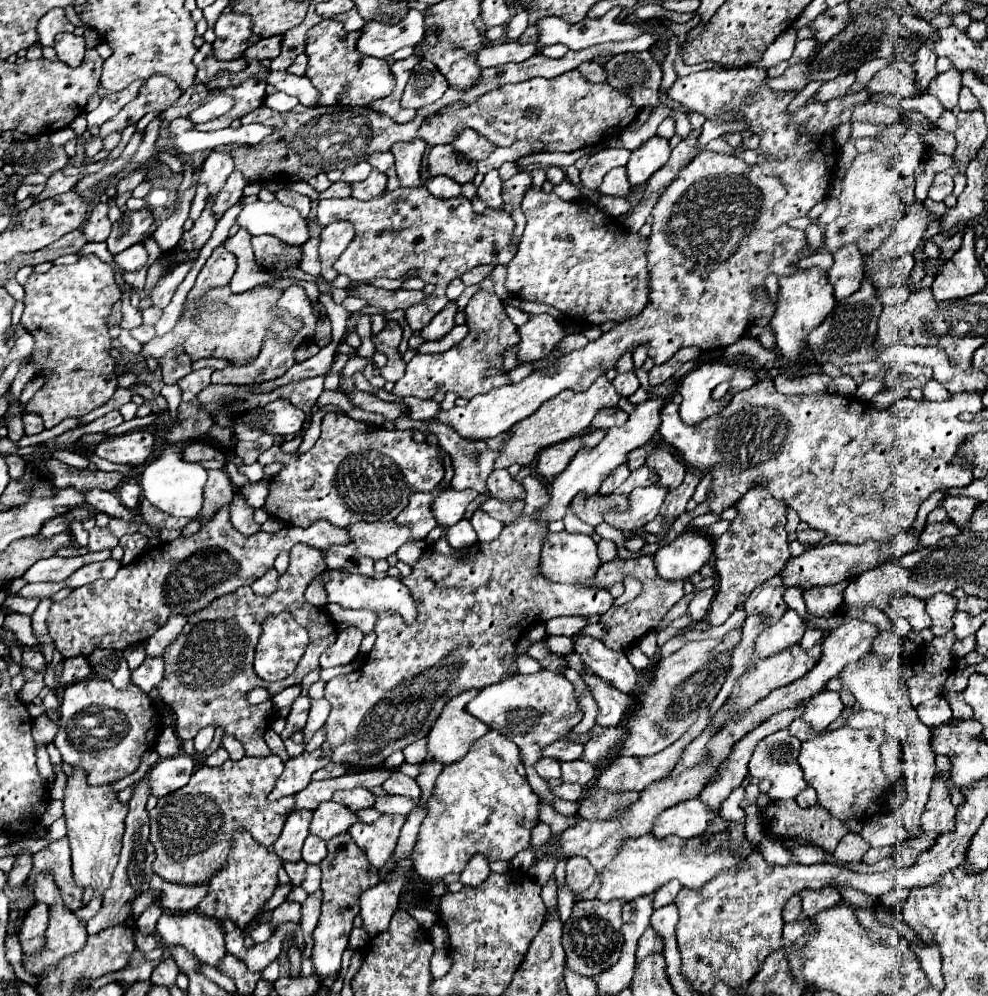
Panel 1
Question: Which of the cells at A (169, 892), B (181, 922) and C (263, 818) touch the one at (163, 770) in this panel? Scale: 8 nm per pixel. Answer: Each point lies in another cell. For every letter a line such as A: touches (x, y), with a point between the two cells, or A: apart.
A: apart
B: apart
C: touches (179, 787)

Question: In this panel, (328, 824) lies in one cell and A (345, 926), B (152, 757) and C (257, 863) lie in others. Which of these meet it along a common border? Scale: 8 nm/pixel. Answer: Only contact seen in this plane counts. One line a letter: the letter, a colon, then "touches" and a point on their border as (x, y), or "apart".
A: touches (337, 834)
B: apart
C: apart

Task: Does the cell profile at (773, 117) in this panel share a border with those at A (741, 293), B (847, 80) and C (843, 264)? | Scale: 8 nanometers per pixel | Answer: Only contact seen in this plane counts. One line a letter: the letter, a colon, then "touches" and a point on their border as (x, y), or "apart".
A: touches (780, 200)
B: touches (830, 98)
C: apart

